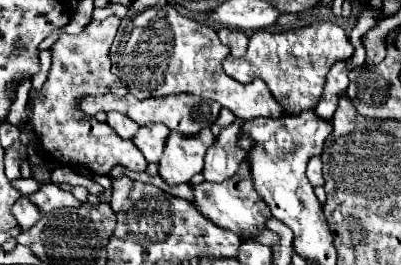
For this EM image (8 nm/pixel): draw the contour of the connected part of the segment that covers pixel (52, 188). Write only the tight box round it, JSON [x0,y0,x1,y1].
[31,183,81,213]

